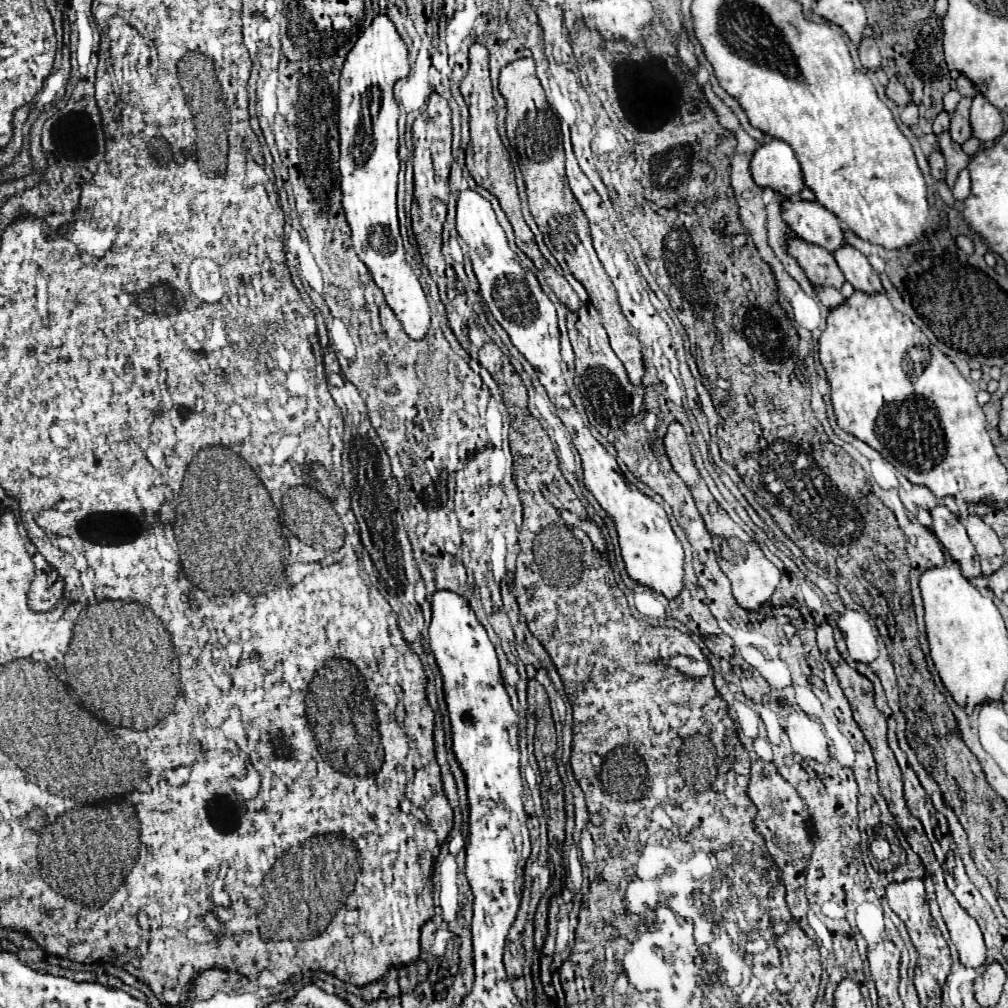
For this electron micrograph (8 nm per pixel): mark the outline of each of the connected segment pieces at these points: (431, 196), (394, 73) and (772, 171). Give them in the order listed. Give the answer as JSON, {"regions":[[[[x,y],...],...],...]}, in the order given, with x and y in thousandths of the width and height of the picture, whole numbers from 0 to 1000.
{"regions":[[[[429,93],[425,107],[411,121],[411,198],[409,198],[409,228],[417,246],[419,262],[427,268],[427,274],[435,280],[442,268],[438,256],[438,222],[442,218],[442,200],[444,200],[444,173],[448,163],[446,141],[448,141],[448,123],[446,123],[446,105],[437,93]]],[[[375,14],[345,52],[337,73],[337,173],[339,204],[349,226],[349,244],[367,268],[373,284],[381,290],[401,329],[411,337],[419,337],[427,323],[427,306],[415,274],[403,260],[395,228],[393,198],[397,159],[395,103],[389,85],[397,77],[403,77],[405,71],[407,60],[403,44],[391,22],[383,14]]],[[[766,139],[756,143],[744,163],[746,177],[756,187],[766,187],[784,196],[798,187],[796,167],[784,143]]]]}

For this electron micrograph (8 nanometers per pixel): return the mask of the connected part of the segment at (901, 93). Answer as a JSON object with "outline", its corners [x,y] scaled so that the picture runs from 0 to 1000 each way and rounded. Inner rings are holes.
{"outline":[[[885,75],[885,77],[883,77],[883,81],[881,81],[881,85],[879,85],[879,95],[881,95],[885,101],[889,101],[891,105],[899,105],[899,103],[905,101],[903,91],[899,89],[895,77],[891,77],[891,75]]]}

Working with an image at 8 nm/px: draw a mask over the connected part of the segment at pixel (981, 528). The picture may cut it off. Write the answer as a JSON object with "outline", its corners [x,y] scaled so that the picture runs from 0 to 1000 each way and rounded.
{"outline":[[[960,510],[952,514],[954,520],[958,522],[958,528],[972,552],[974,558],[974,569],[980,573],[986,565],[990,565],[996,560],[996,544],[988,528],[978,522],[970,512]]]}

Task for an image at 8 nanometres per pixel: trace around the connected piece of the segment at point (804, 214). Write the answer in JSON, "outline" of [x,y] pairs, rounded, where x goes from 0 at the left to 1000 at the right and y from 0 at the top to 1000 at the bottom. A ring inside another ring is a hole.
{"outline":[[[780,198],[776,204],[776,214],[786,230],[802,242],[815,244],[823,250],[839,242],[829,212],[819,208],[812,200]]]}

